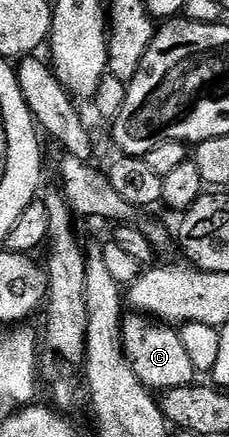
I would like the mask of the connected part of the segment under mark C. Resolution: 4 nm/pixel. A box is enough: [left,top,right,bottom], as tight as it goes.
[120,314,198,394]

